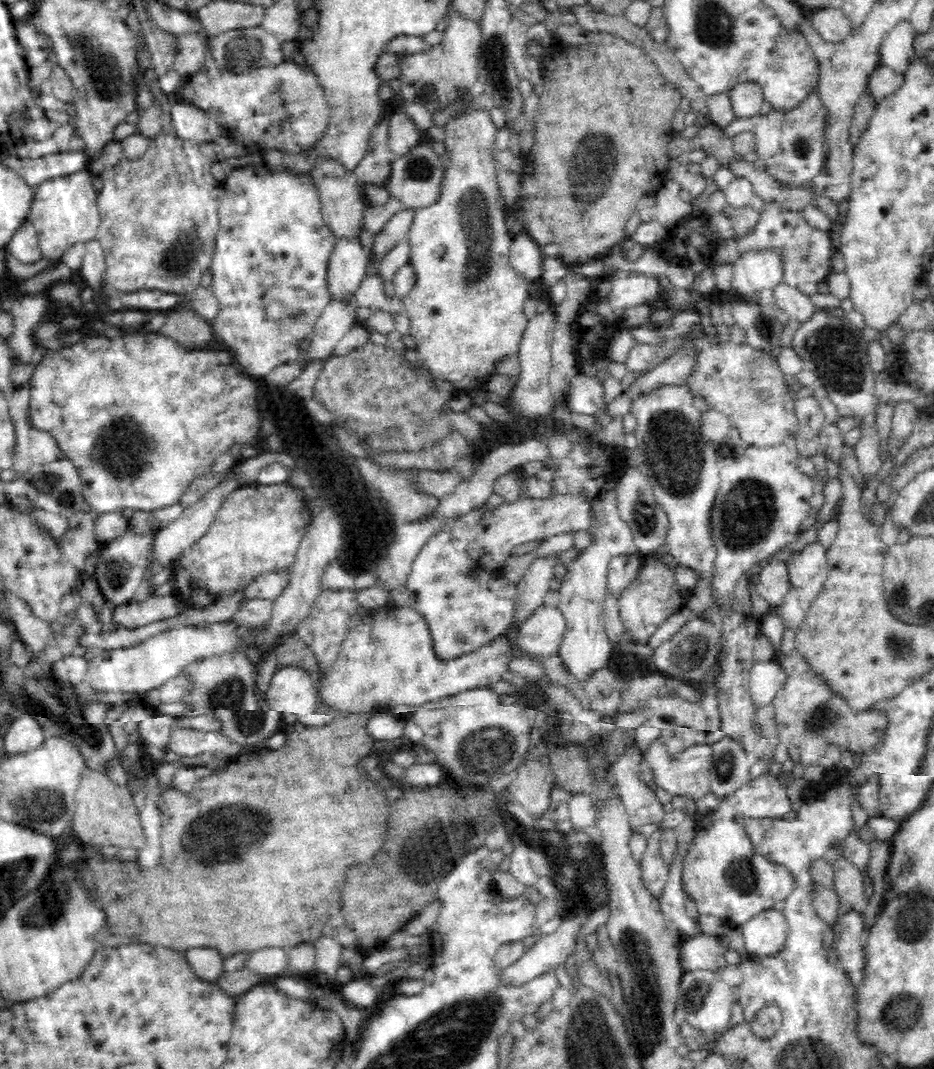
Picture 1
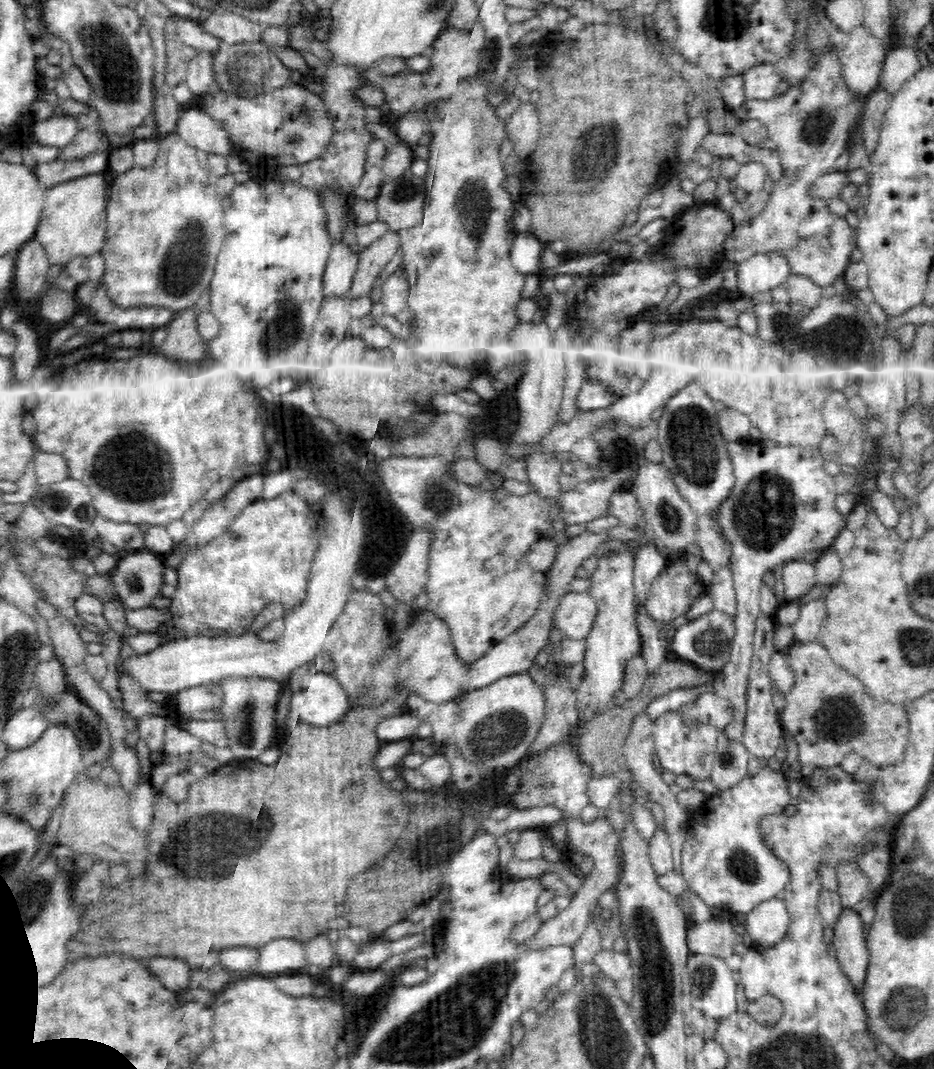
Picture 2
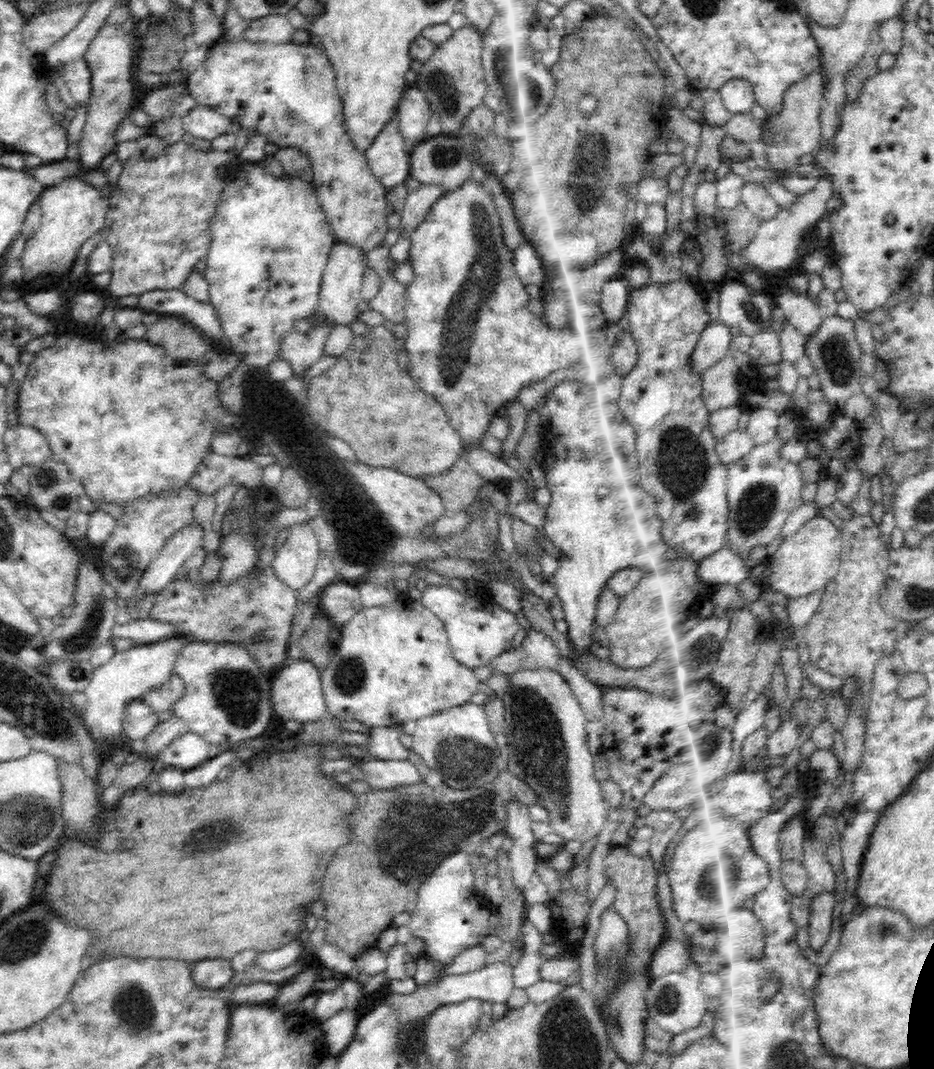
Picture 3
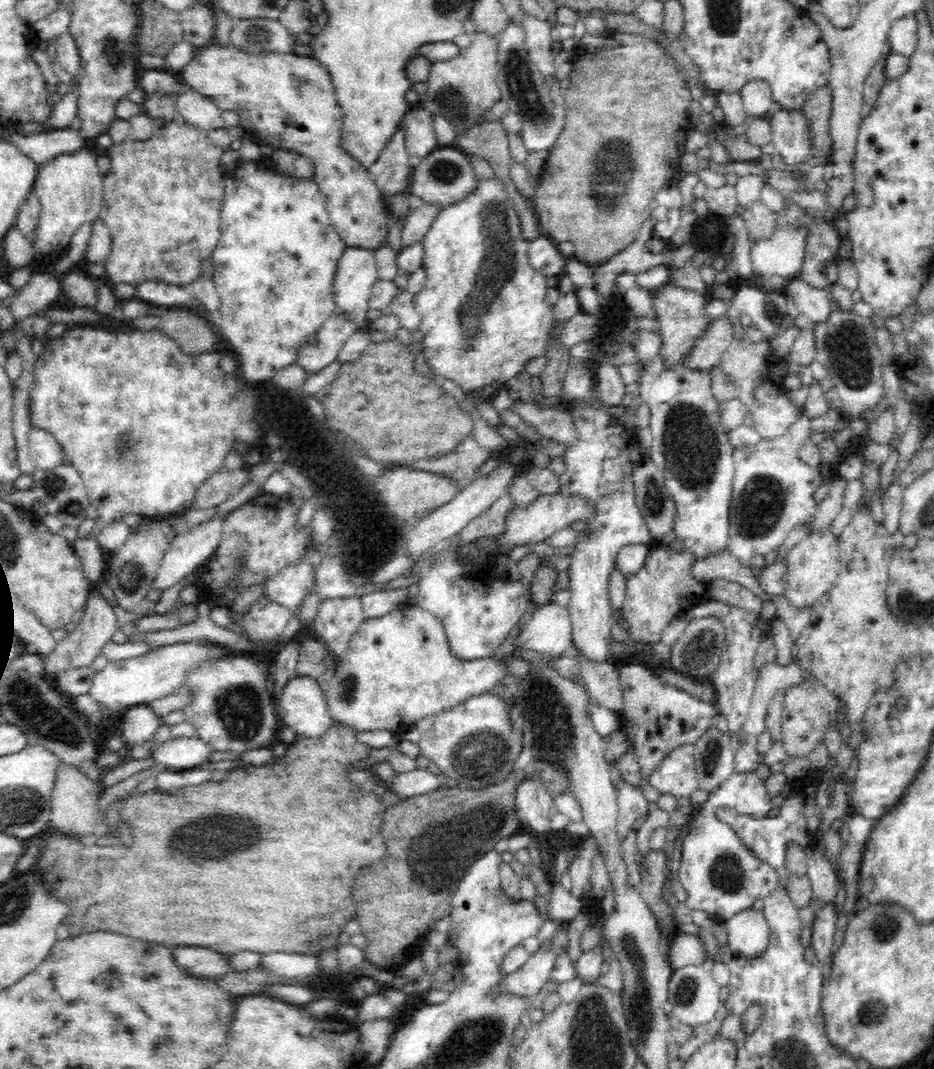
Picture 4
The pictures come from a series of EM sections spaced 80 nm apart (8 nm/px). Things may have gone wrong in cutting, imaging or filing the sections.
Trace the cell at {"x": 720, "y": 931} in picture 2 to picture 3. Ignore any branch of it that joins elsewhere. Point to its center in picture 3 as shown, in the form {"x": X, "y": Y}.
{"x": 671, "y": 956}

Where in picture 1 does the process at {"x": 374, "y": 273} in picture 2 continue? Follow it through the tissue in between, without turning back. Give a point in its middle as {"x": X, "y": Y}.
{"x": 396, "y": 230}

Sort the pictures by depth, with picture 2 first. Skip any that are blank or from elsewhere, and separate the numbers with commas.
2, 1, 4, 3

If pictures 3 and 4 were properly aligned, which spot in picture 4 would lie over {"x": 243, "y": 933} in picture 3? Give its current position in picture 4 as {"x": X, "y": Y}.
{"x": 252, "y": 930}

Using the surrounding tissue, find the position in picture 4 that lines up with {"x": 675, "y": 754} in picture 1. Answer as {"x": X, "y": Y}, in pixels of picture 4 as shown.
{"x": 661, "y": 753}

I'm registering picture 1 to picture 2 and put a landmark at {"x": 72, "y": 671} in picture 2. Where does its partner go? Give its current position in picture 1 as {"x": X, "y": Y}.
{"x": 52, "y": 678}

